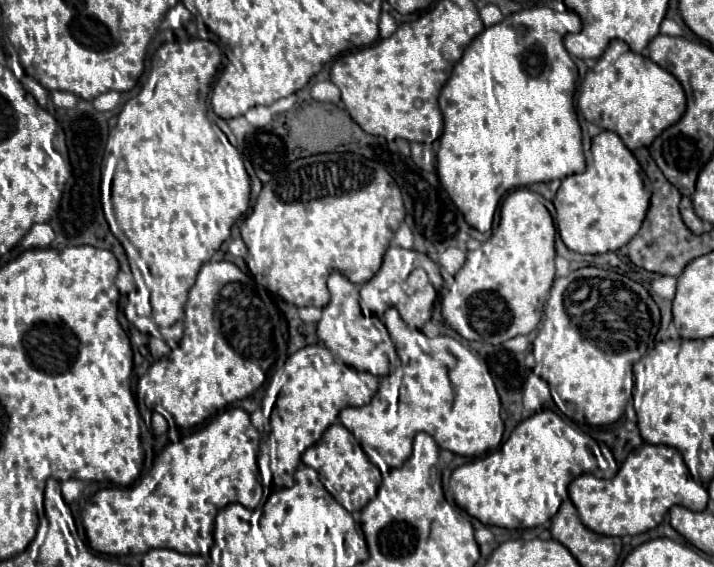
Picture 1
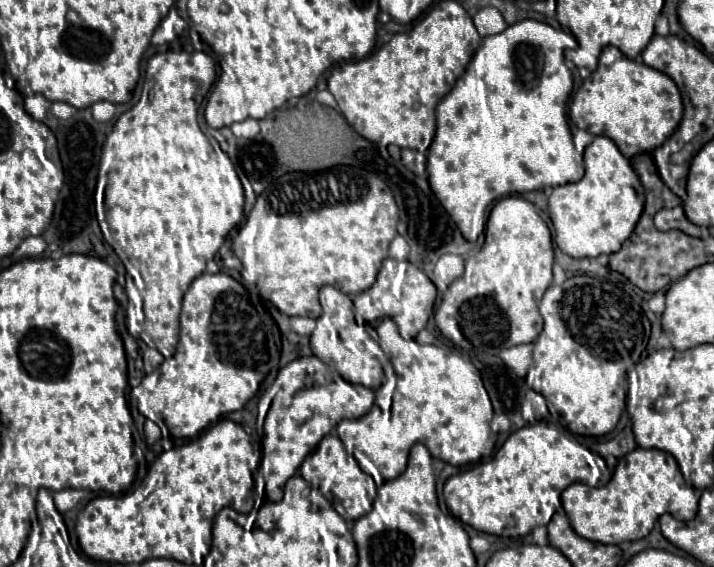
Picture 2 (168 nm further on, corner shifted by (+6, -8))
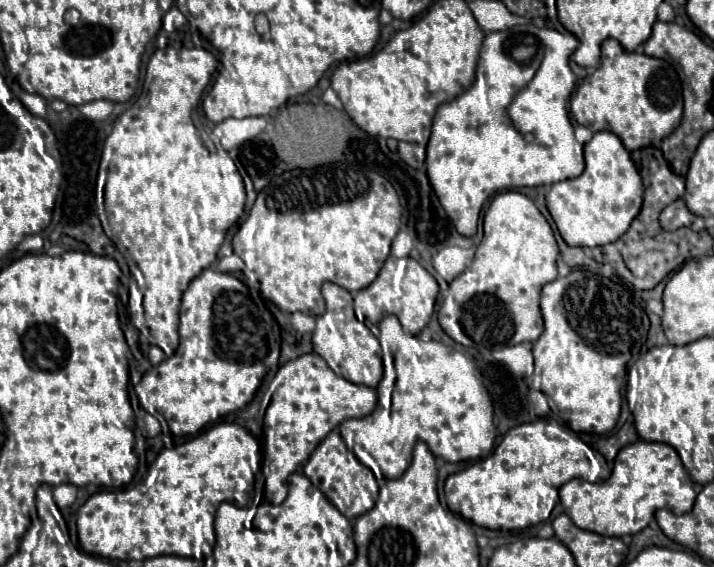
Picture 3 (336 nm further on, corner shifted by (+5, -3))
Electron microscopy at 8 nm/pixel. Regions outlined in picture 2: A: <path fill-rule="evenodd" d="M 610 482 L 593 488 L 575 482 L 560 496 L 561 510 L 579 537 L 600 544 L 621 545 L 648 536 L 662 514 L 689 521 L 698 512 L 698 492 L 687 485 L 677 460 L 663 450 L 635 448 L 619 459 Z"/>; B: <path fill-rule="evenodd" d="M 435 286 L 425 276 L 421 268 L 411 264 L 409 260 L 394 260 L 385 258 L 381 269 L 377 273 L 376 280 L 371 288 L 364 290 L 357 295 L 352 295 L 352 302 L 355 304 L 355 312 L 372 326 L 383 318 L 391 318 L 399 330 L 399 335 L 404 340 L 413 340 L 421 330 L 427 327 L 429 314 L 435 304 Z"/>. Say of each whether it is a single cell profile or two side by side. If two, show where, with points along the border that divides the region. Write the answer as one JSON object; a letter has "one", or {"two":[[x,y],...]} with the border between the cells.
{"A":"one","B":"one"}

